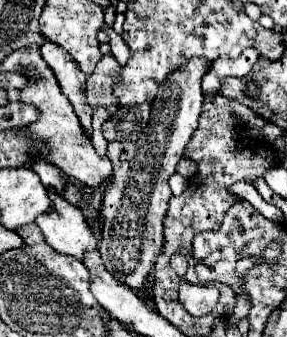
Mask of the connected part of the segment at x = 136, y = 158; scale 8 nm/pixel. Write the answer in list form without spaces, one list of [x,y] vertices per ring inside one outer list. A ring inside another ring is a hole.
[[[189,58],[181,70],[175,70],[169,74],[165,82],[161,82],[157,90],[157,98],[151,104],[151,118],[149,126],[143,130],[141,138],[133,144],[109,144],[107,158],[113,162],[113,180],[105,188],[105,200],[103,200],[103,238],[99,242],[101,258],[107,266],[107,270],[123,284],[131,286],[133,290],[141,290],[149,272],[155,266],[155,260],[163,246],[163,220],[167,216],[167,202],[171,198],[169,178],[175,174],[175,166],[181,160],[185,146],[197,128],[197,120],[203,106],[203,90],[201,90],[201,78],[209,72],[211,62],[205,62],[205,58]]]

